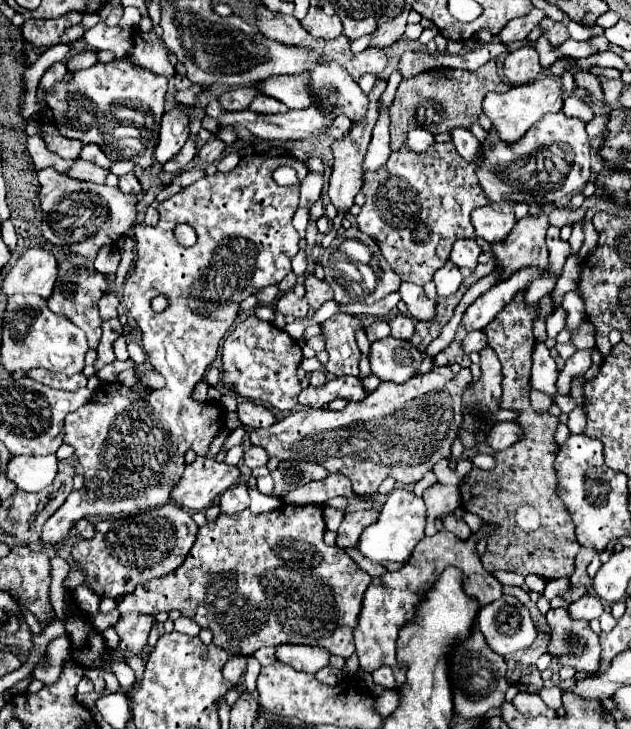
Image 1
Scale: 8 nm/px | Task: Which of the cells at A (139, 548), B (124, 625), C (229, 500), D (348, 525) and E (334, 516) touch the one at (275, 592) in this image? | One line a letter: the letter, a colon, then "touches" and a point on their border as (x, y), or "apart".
A: touches (168, 573)
B: touches (137, 614)
C: touches (233, 514)
D: touches (340, 547)
E: touches (323, 519)

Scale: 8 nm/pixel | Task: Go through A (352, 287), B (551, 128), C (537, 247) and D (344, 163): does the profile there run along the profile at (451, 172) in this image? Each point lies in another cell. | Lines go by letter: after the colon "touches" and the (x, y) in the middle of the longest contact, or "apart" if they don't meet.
A: touches (380, 252)
B: touches (481, 184)
C: apart
D: touches (362, 180)

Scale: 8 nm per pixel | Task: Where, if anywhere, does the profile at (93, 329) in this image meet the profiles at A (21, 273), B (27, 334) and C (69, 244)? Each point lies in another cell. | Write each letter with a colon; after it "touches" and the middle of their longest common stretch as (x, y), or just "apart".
A: touches (56, 280)
B: touches (71, 321)
C: touches (82, 263)

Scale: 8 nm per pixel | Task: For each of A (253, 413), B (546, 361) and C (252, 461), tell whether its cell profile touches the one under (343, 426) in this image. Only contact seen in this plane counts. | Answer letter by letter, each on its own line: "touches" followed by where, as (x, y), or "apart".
A: touches (265, 427)
B: apart
C: touches (263, 449)

